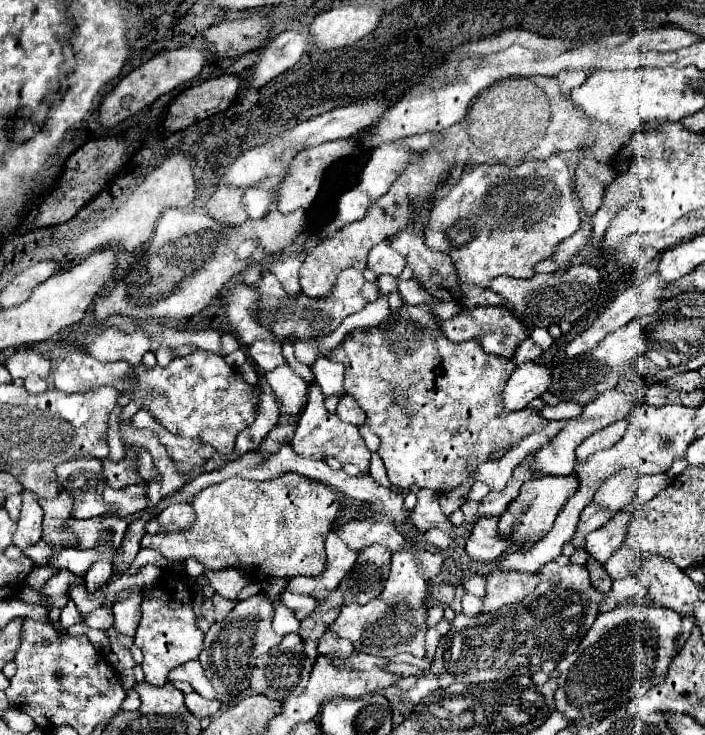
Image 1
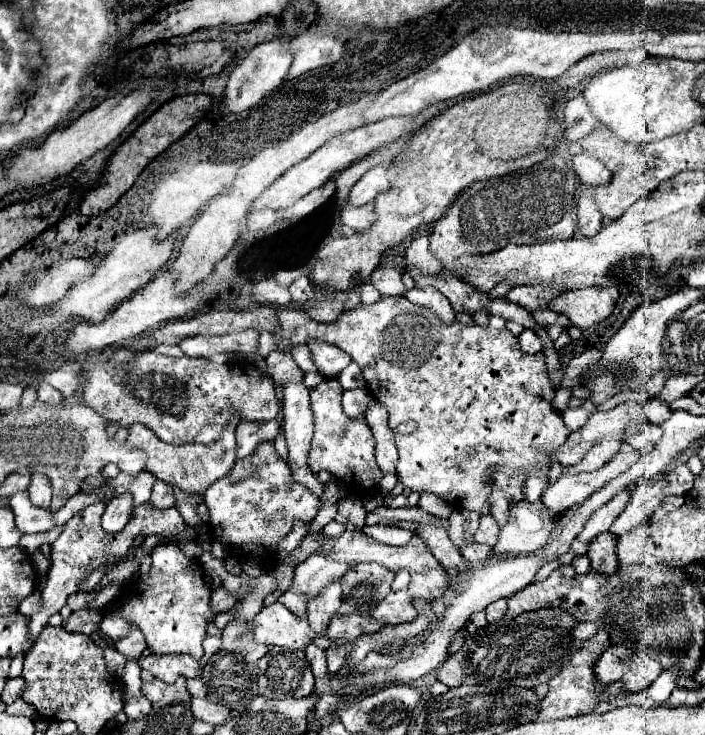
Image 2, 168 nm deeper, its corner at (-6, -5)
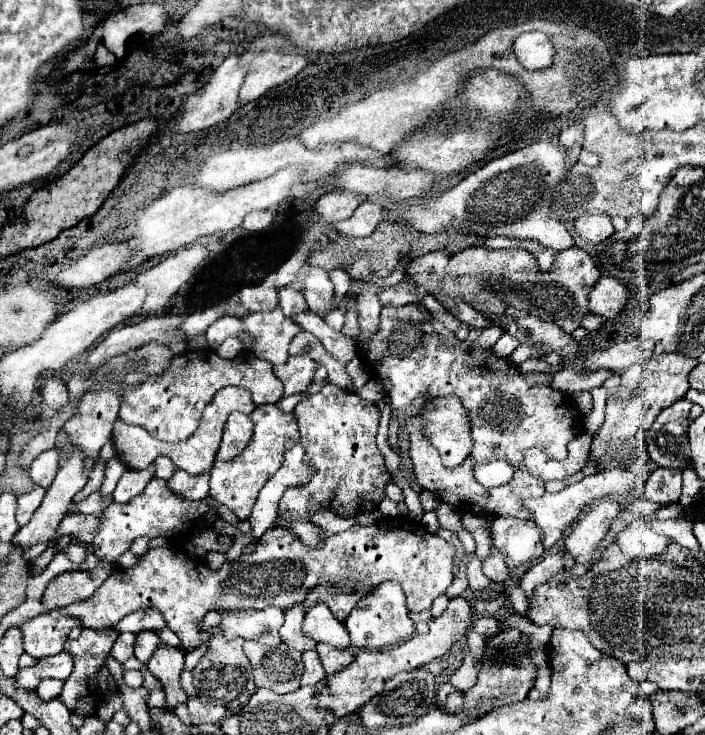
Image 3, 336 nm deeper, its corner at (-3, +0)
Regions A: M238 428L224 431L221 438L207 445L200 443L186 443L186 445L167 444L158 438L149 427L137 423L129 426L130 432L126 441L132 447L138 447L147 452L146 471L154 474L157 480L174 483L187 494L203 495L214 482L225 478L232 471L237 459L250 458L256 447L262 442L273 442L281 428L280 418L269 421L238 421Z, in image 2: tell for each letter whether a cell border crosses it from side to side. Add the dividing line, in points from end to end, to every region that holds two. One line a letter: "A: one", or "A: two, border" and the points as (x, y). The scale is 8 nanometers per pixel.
A: two, border (233, 428), (236, 444), (235, 456), (237, 458)

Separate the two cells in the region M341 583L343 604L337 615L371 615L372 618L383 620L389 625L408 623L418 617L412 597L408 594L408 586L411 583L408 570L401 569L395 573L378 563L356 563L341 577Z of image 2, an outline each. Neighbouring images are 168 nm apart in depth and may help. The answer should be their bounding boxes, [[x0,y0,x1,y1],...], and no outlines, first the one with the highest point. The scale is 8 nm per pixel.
[[337,563,395,615],[369,570,418,625]]

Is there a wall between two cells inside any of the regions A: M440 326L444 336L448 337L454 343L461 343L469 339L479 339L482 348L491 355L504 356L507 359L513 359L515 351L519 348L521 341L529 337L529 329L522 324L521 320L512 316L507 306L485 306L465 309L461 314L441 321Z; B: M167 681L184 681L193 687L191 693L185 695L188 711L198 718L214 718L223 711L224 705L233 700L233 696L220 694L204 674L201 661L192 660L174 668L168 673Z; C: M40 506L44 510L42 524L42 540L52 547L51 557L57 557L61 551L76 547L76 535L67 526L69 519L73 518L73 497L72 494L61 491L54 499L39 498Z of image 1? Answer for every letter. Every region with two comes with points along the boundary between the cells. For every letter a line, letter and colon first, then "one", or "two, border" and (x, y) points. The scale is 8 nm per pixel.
A: one
B: two, border (193, 690), (205, 698), (217, 698), (224, 704)
C: one

